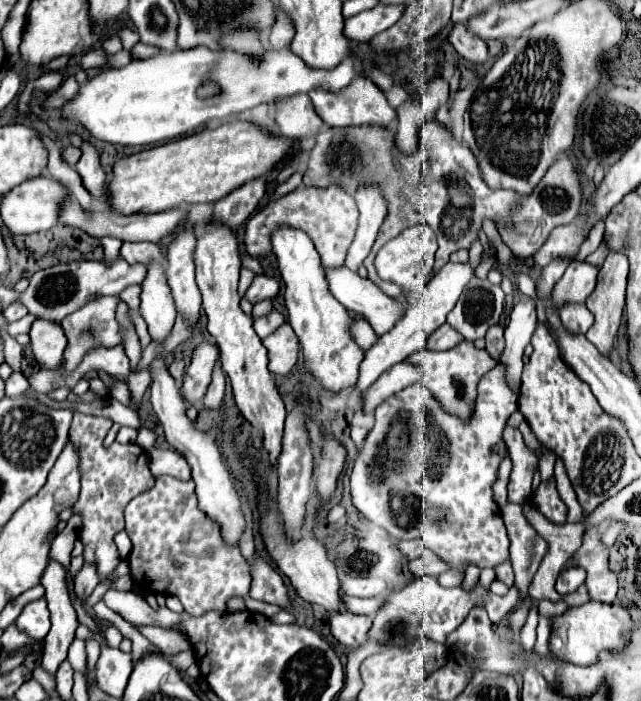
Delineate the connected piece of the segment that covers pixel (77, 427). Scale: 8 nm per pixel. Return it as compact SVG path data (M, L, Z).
M75 411L73 423L69 429L69 439L79 453L79 473L81 473L81 493L77 503L73 505L73 513L81 515L79 539L83 543L85 561L97 565L97 571L107 577L119 563L119 551L115 547L113 537L125 527L123 509L127 503L153 487L153 475L149 471L147 453L137 443L113 443L111 447L103 447L103 439L111 429L113 421L105 417L93 417Z

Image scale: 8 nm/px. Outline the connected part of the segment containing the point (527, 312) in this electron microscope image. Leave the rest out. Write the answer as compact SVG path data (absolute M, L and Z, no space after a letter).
M515 305L511 311L509 325L505 327L505 351L499 361L507 365L507 383L513 387L521 379L523 371L523 349L539 325L537 305Z

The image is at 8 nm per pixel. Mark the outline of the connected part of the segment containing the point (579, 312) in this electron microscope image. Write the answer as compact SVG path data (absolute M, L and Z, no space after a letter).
M581 303L563 307L563 311L559 311L559 319L561 319L561 325L567 331L571 331L573 335L583 335L591 327L591 323L593 323L593 315Z

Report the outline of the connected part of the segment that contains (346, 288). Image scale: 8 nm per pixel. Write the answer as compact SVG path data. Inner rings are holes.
M327 267L325 277L331 295L350 312L363 313L377 335L389 331L397 319L403 317L391 297L381 293L369 279L361 279L357 273L347 271L347 267Z

